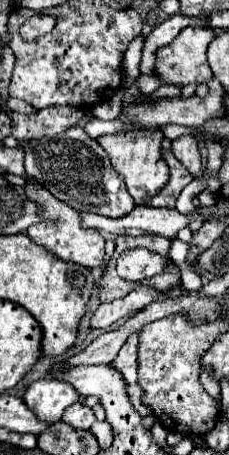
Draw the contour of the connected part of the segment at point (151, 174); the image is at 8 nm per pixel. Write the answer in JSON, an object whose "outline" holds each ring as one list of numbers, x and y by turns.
{"outline":[[151,130,119,132,119,134,97,138,97,142,103,146,103,150,111,160,113,170,125,178,127,190,137,206,143,206,147,196,155,196,157,192,161,192,161,188,169,180,169,168,161,156,161,140,163,140,163,132,151,132]]}

